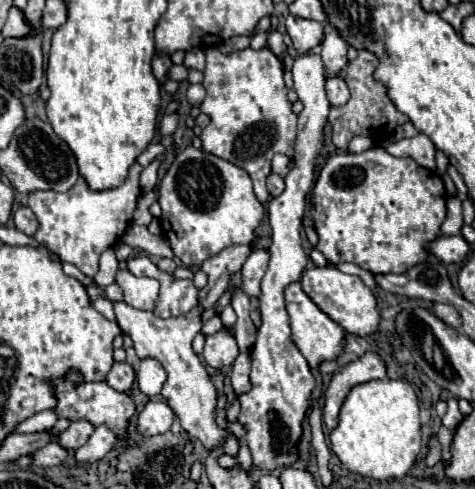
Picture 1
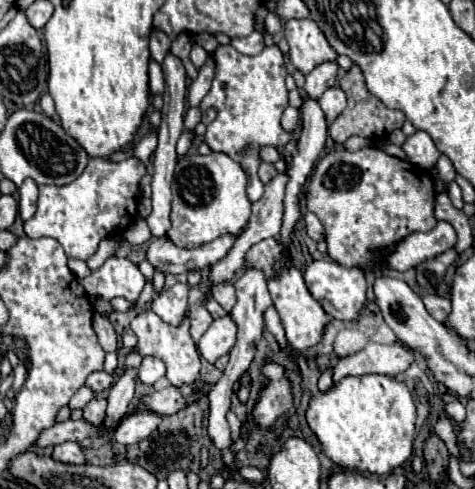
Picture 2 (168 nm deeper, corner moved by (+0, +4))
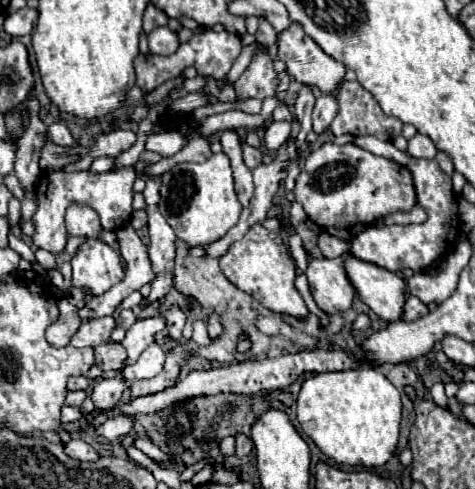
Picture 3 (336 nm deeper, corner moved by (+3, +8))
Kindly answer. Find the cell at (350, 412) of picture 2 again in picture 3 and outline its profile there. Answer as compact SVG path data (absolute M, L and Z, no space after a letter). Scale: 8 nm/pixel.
M361 366L307 378L297 400L297 420L317 448L337 464L377 468L397 450L401 408L399 390L377 368Z

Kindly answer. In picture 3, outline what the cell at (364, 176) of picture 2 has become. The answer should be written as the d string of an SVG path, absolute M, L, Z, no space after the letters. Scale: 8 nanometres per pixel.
M323 144L311 152L295 184L295 198L309 220L331 236L353 240L361 230L393 212L409 212L417 204L411 172L387 158L375 156L355 144Z

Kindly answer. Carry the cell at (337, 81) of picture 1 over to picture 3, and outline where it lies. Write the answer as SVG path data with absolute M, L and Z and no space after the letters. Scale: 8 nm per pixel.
M321 94L313 108L313 132L321 134L329 128L331 120L337 114L337 100L333 94Z

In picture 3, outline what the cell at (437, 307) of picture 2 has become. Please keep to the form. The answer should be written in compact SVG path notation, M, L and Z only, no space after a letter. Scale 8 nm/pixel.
M409 296L405 302L405 322L419 320L429 314L429 308L425 302L421 302L417 296Z

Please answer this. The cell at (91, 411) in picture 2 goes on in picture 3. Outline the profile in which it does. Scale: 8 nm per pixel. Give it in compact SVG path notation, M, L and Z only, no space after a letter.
M119 376L111 378L111 380L99 380L91 392L91 400L93 400L95 408L109 410L109 408L117 406L121 402L121 394L127 386L129 386L129 382Z

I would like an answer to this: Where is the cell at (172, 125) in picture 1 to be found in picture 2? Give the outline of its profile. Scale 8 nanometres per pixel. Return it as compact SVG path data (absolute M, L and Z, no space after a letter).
M148 132L134 148L132 148L132 156L136 156L138 160L142 160L142 163L147 167L150 163L152 152L156 150L156 132Z

